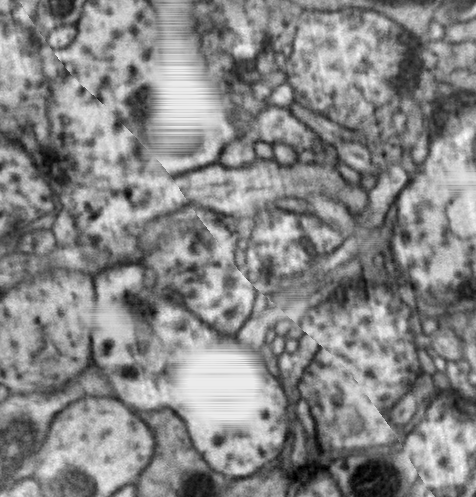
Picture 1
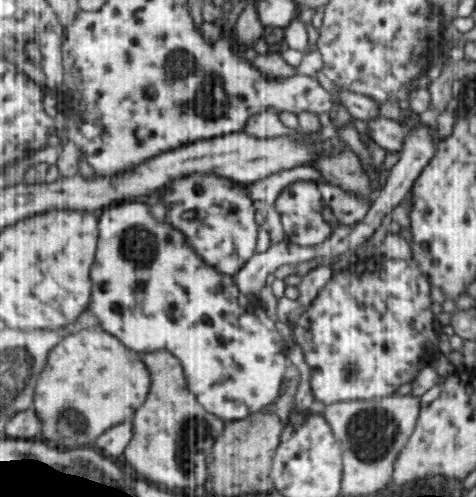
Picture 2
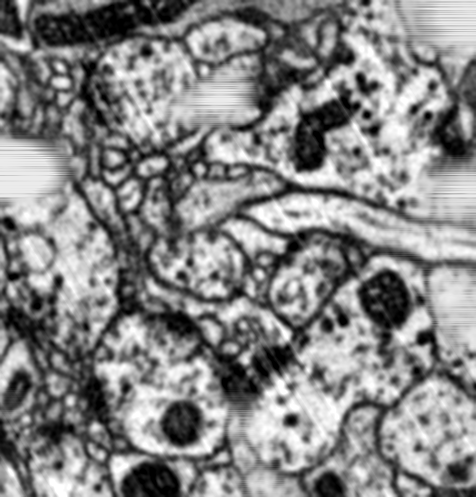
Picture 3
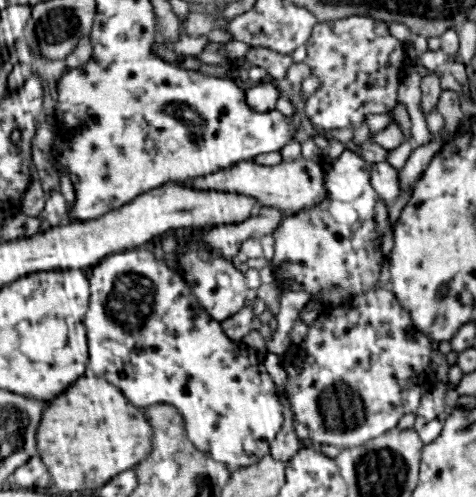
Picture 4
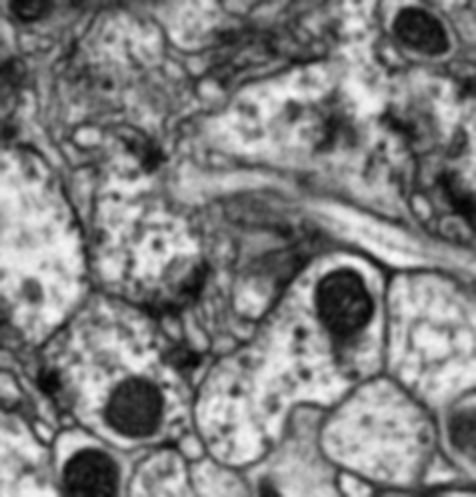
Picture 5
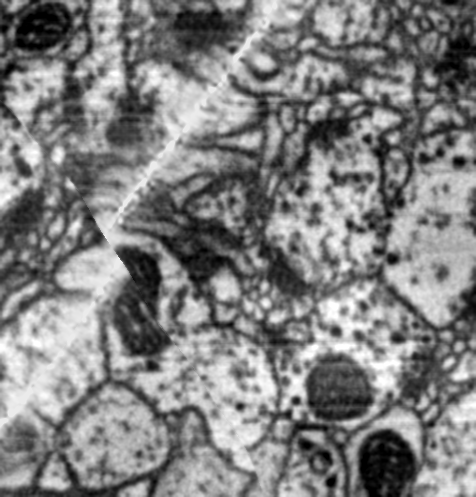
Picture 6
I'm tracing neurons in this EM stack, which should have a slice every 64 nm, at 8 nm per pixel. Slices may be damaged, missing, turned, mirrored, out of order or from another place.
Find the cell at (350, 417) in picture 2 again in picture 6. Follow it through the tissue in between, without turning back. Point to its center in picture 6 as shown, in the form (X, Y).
(383, 459)

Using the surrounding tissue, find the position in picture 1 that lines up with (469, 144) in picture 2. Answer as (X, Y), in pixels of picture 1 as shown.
(444, 165)

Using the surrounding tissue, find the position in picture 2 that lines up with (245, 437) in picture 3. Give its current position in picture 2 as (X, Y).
(284, 383)

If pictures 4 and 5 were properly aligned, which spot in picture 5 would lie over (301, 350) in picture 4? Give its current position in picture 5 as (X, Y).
(174, 350)

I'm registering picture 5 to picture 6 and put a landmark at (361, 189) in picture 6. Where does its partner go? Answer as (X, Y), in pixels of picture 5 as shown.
(112, 209)

